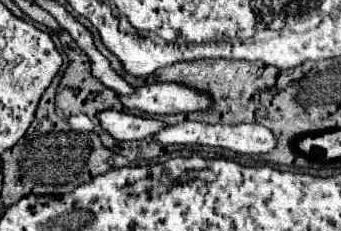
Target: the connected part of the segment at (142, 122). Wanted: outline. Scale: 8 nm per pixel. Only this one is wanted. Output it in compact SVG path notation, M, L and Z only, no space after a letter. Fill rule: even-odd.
M105 109L97 113L101 127L117 141L133 141L133 139L147 139L155 131L163 129L165 123L151 117L137 117L125 111Z

